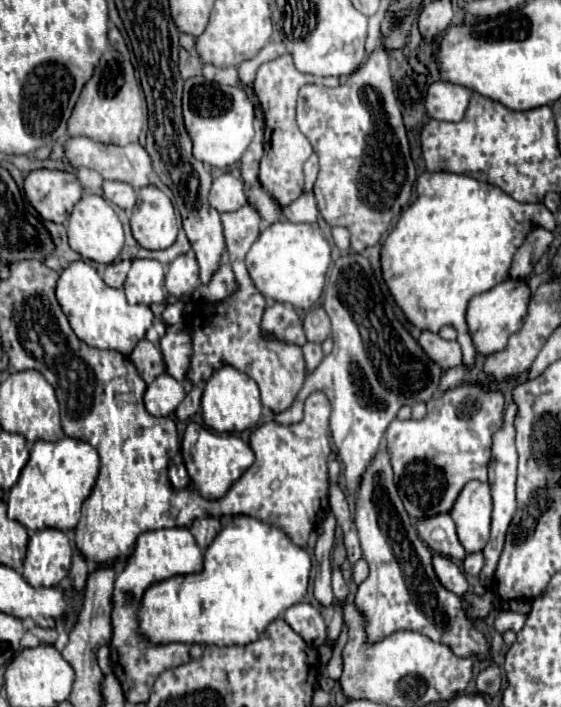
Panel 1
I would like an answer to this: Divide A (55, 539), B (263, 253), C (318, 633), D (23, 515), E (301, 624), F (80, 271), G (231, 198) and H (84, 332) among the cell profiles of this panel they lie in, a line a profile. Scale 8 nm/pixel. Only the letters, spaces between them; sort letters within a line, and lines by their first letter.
A
B
C E
D
F H
G

